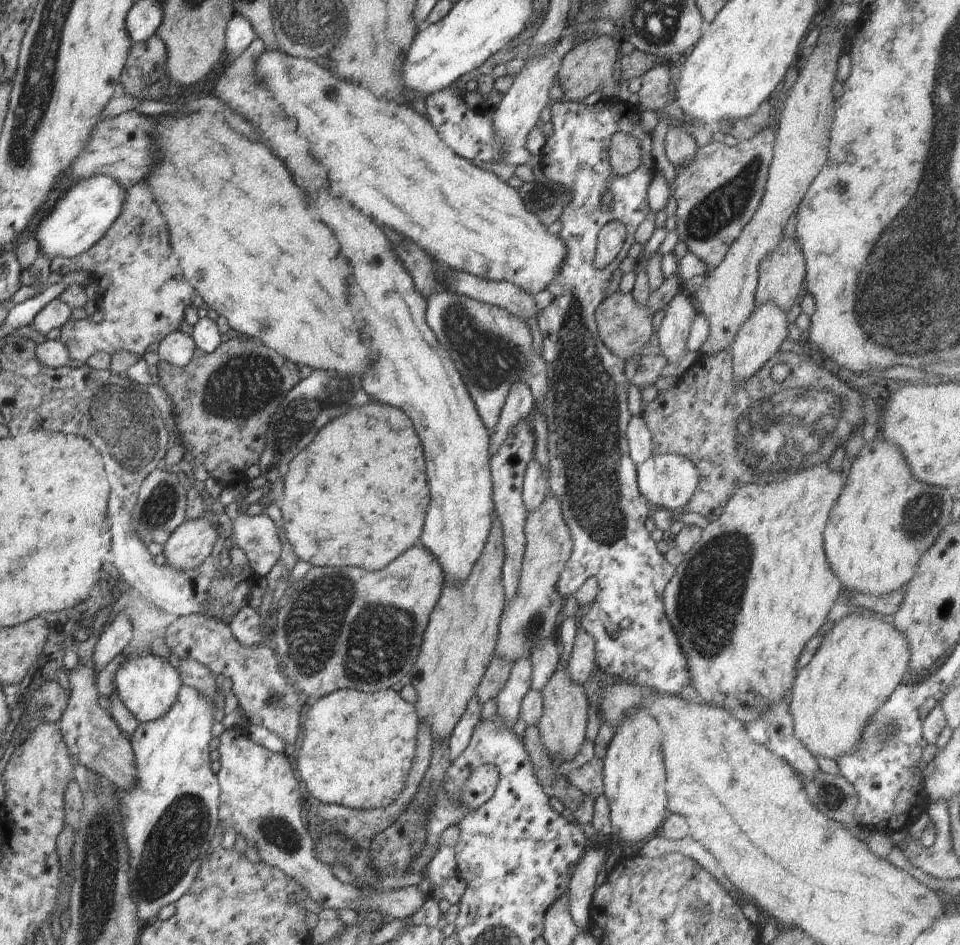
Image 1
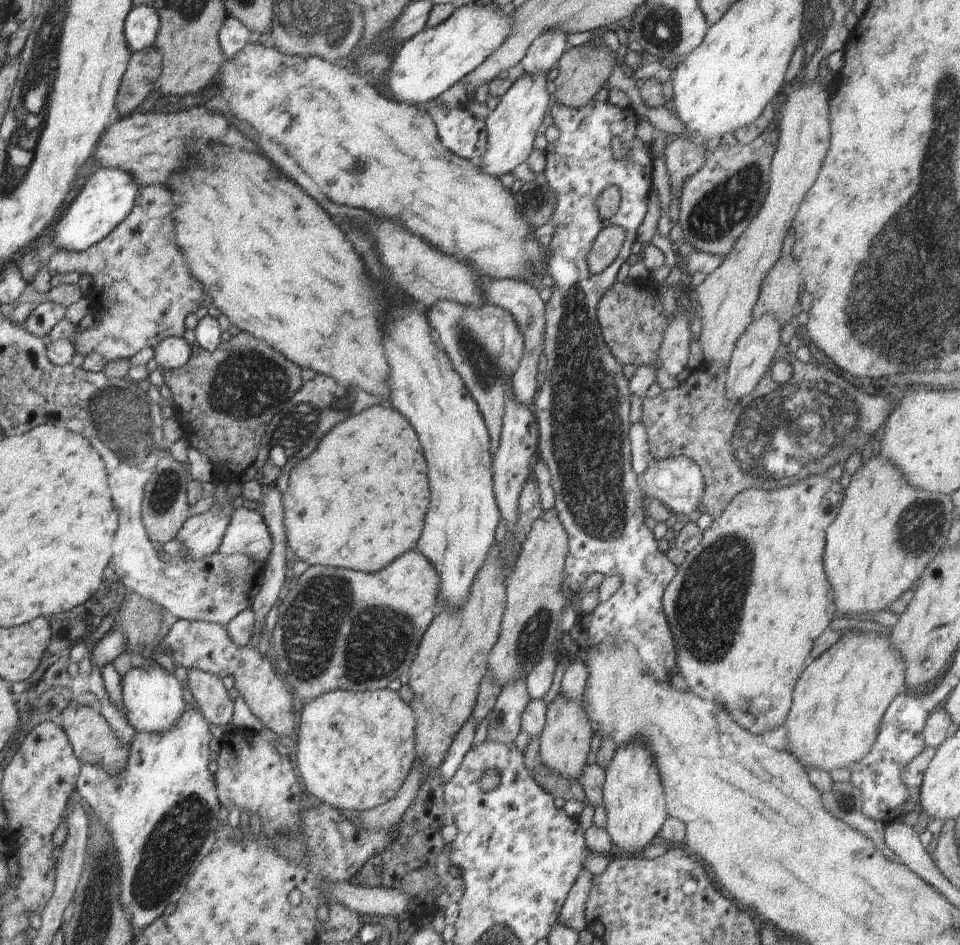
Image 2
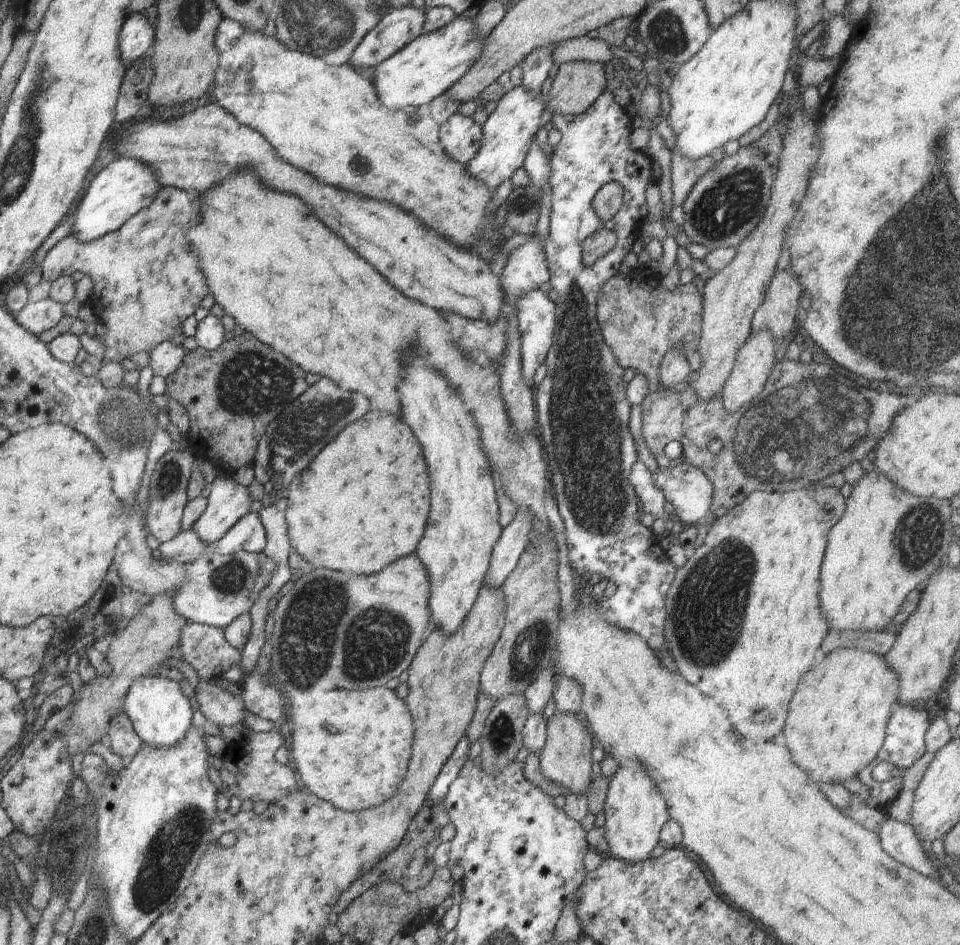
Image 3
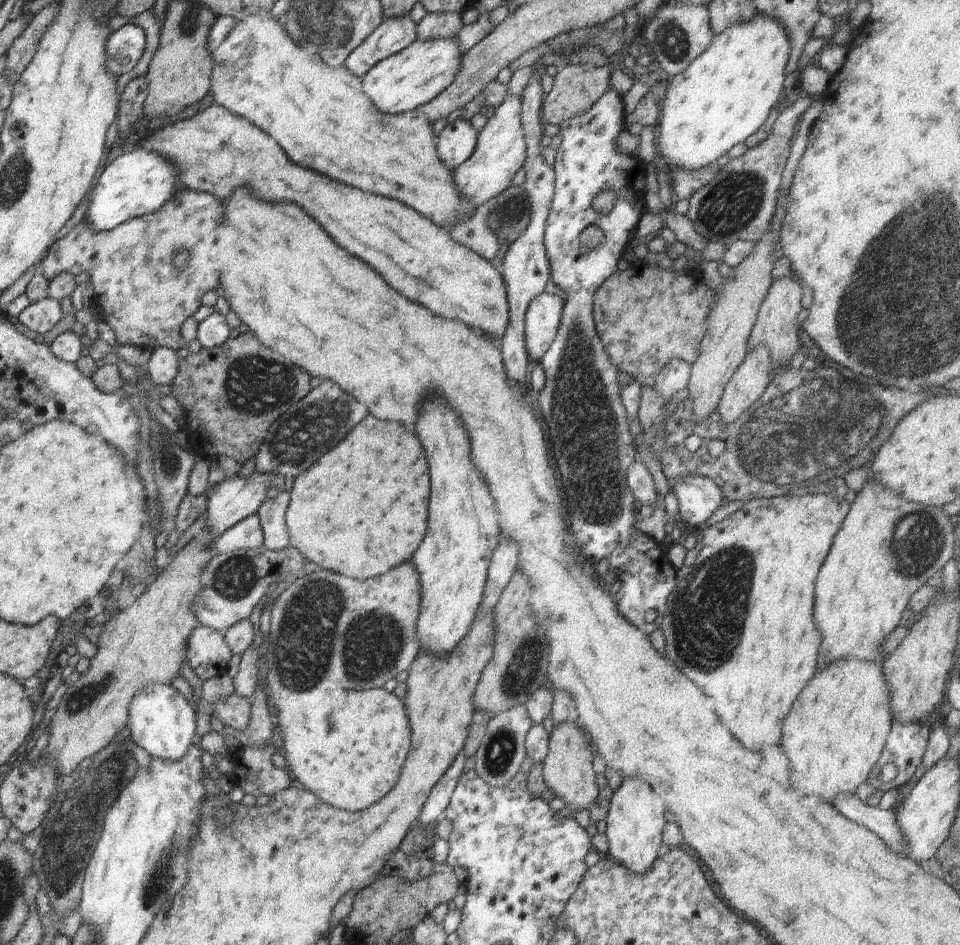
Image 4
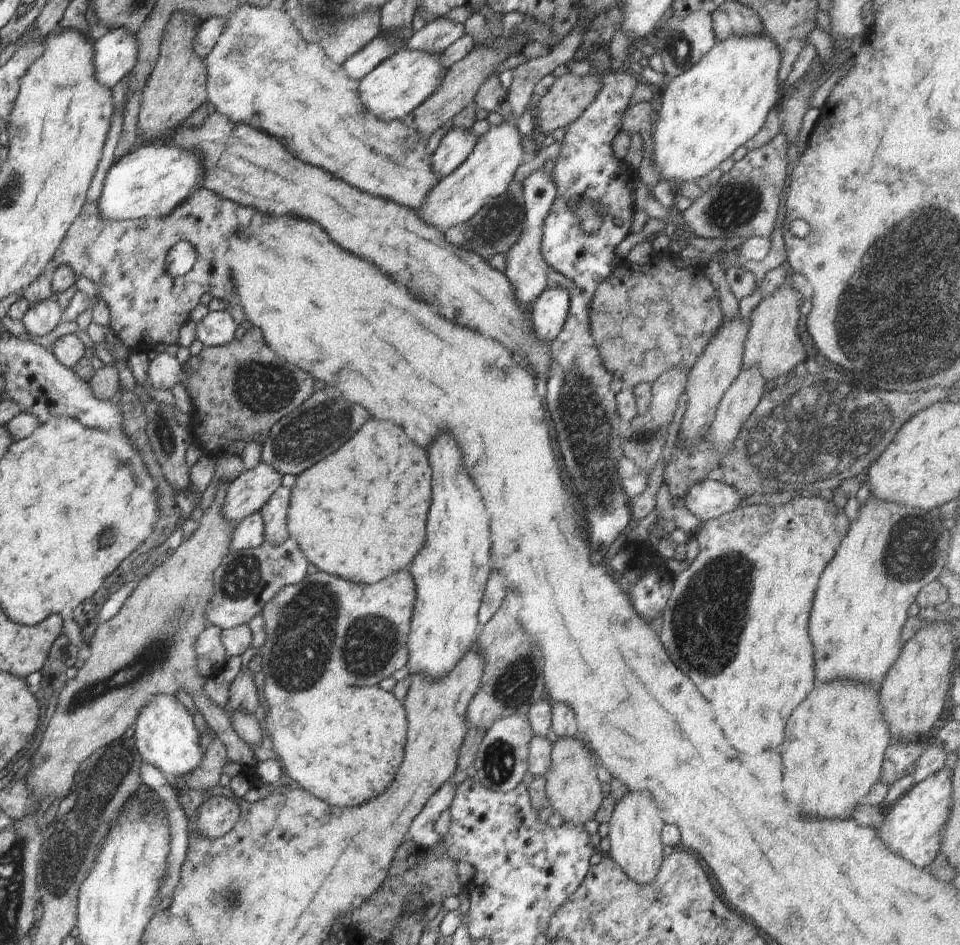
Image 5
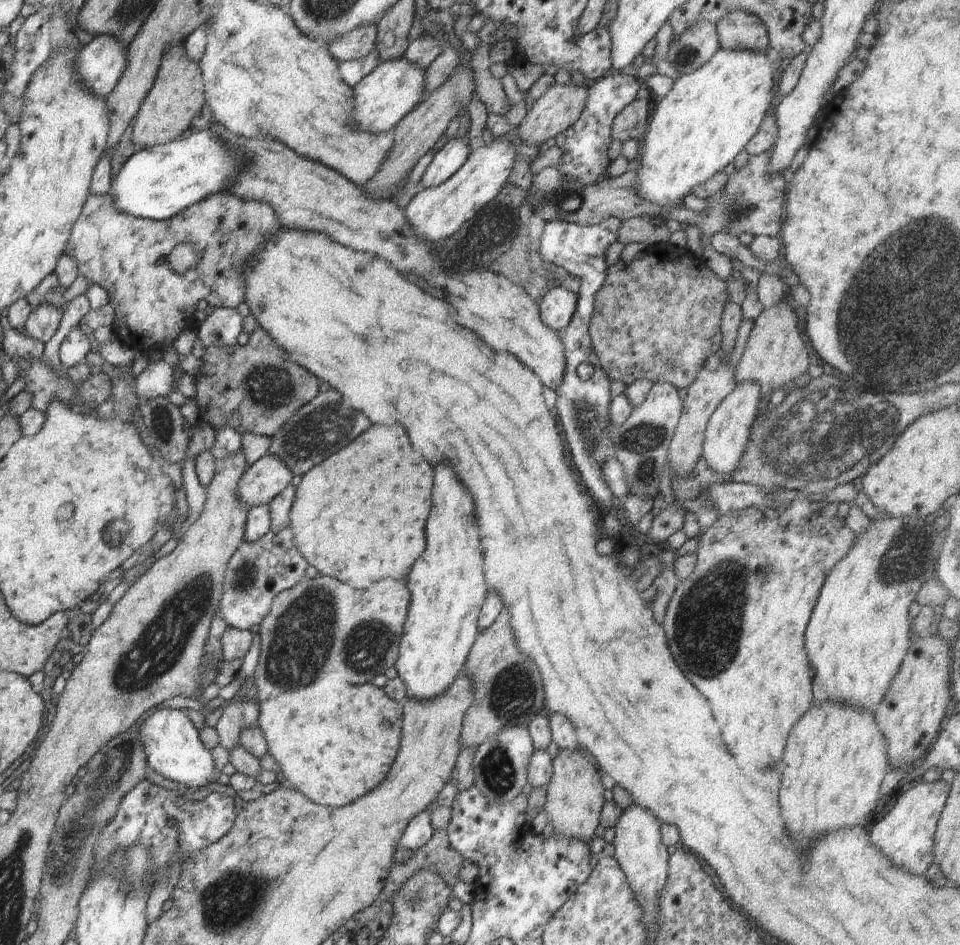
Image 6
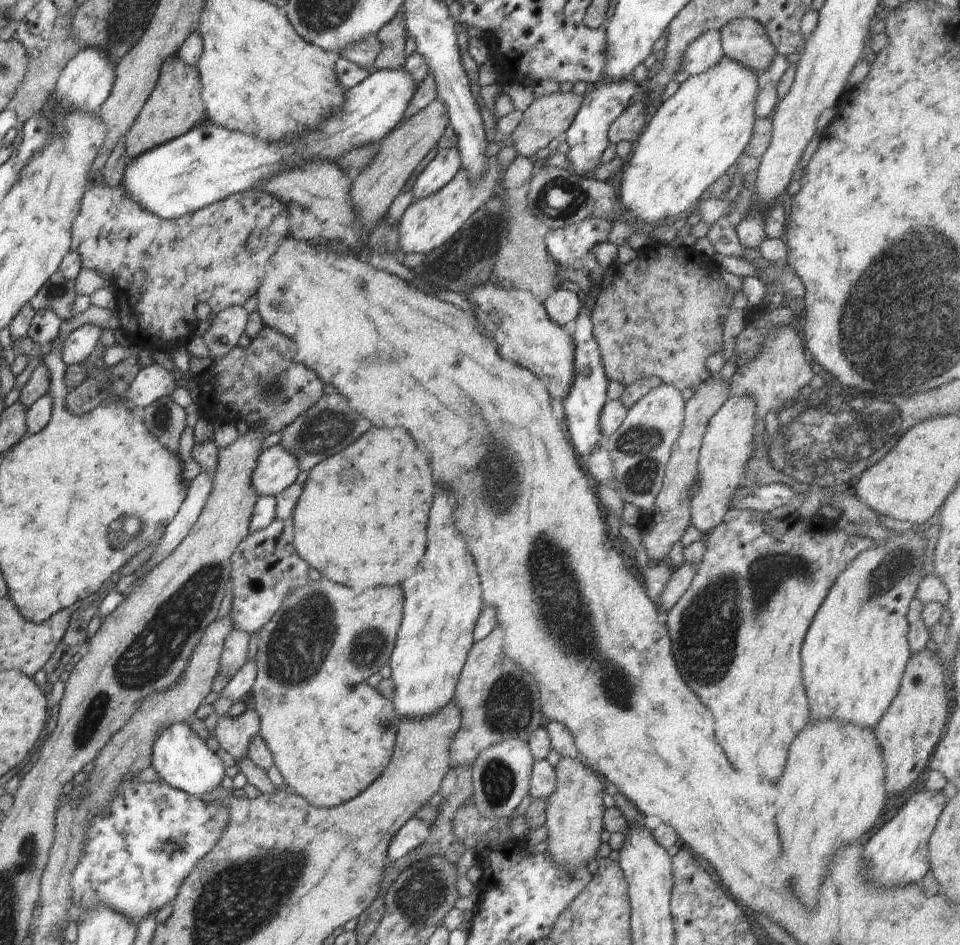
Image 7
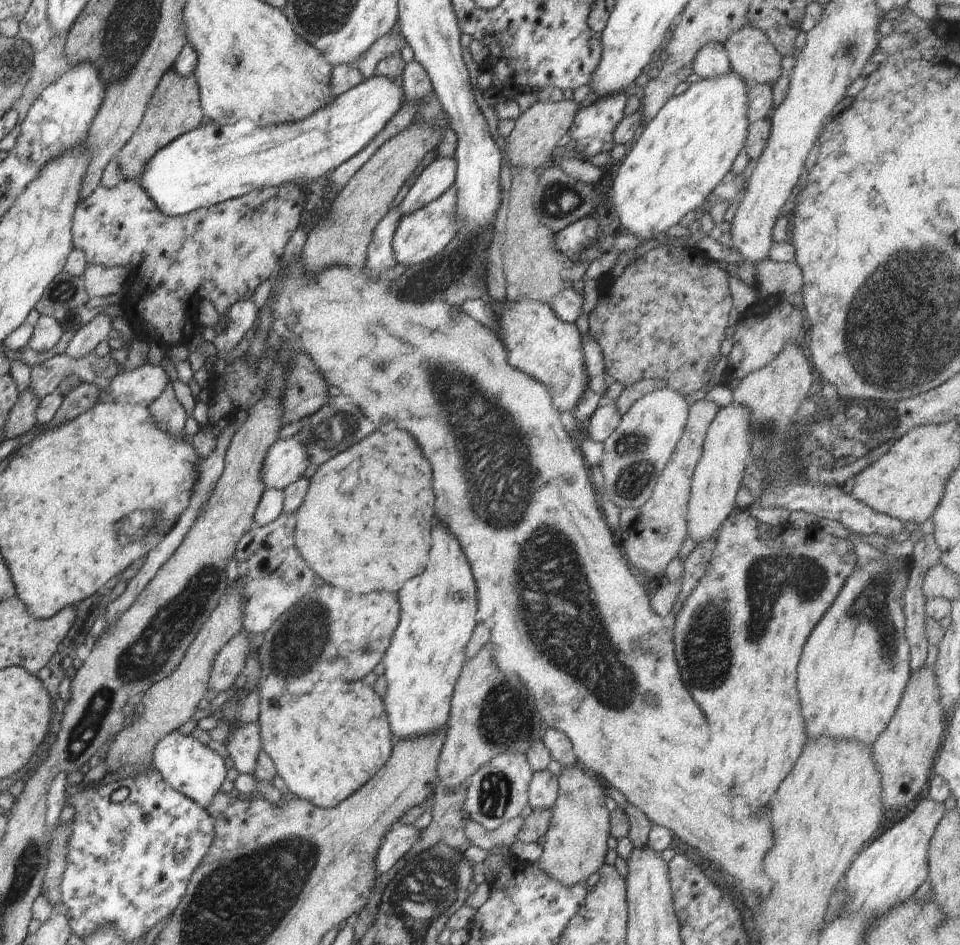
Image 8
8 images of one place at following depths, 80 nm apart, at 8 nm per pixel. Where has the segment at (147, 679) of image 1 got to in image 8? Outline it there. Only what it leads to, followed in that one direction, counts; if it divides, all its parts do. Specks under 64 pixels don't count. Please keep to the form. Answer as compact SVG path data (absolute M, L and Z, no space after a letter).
M180 731L168 733L155 744L152 764L172 788L190 797L206 810L226 780L227 768L220 749L204 745L192 735L182 734Z

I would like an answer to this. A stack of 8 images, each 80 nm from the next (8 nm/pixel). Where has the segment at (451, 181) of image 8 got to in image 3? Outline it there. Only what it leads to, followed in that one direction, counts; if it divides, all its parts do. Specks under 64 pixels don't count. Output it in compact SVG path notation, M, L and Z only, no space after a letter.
M454 112L439 125L439 141L451 160L467 165L477 154L483 139L483 127L472 116Z

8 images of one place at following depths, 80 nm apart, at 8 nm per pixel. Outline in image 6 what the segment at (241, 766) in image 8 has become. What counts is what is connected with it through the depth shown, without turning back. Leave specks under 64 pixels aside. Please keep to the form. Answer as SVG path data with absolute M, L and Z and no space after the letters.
M239 695L224 702L224 710L215 727L219 736L219 744L227 751L238 747L239 732L251 727L259 717L259 706L256 700Z

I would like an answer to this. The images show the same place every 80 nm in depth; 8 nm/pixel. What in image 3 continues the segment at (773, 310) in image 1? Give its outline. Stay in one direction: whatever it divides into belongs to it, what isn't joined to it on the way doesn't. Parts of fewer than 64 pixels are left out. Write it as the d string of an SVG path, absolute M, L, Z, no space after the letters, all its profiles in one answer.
M760 329L758 332L750 333L745 343L738 349L734 366L732 367L730 376L724 383L723 390L720 392L725 411L733 413L742 405L749 403L762 388L765 387L766 379L769 378L770 371L776 360L775 352L778 346L768 329Z

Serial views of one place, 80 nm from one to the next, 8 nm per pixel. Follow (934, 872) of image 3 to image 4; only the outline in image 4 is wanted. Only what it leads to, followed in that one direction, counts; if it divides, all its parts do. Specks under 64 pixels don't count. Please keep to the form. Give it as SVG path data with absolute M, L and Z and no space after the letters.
M854 793L834 796L832 806L846 818L877 834L884 841L886 848L908 857L907 842L894 810L885 811L877 806L866 805Z

